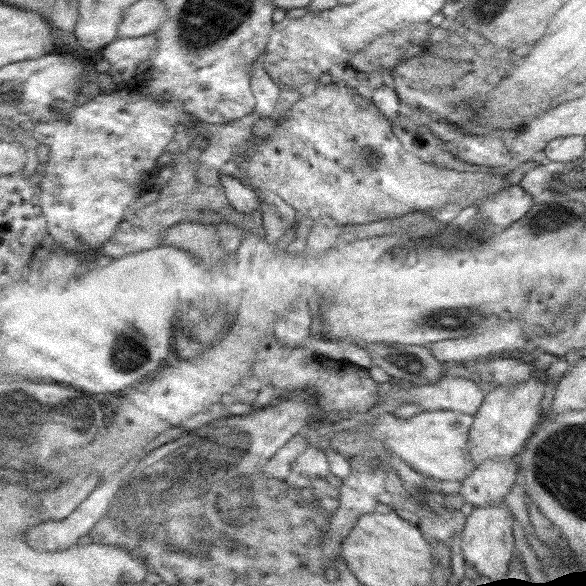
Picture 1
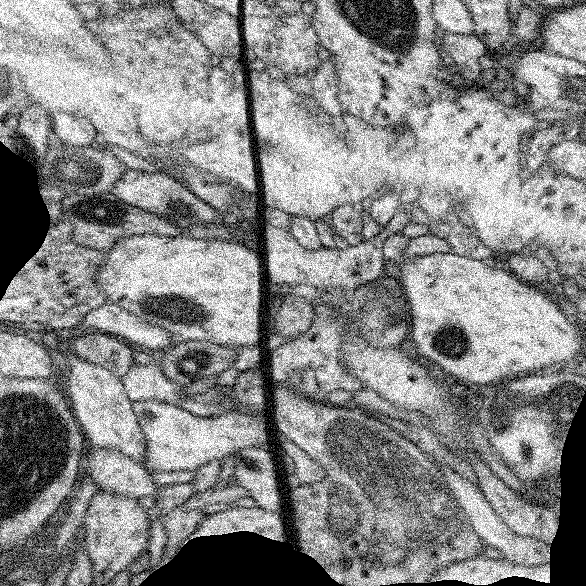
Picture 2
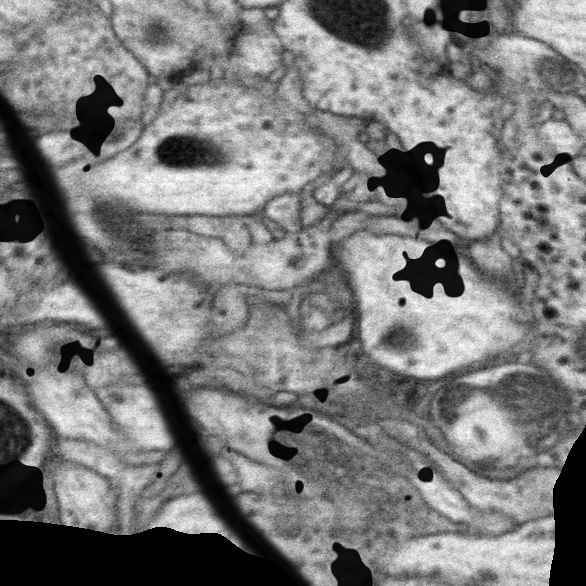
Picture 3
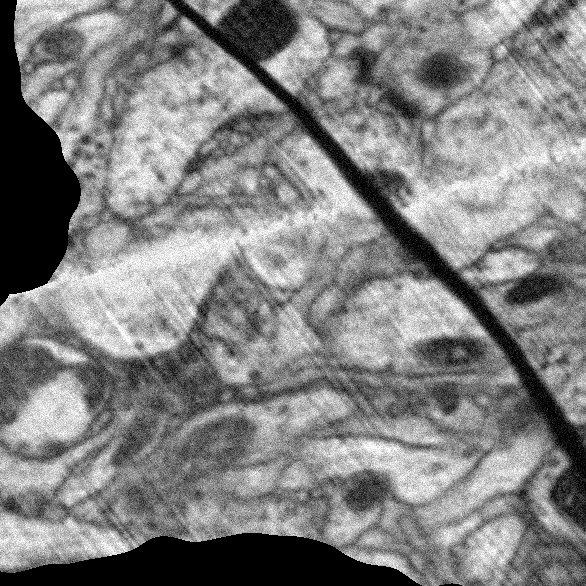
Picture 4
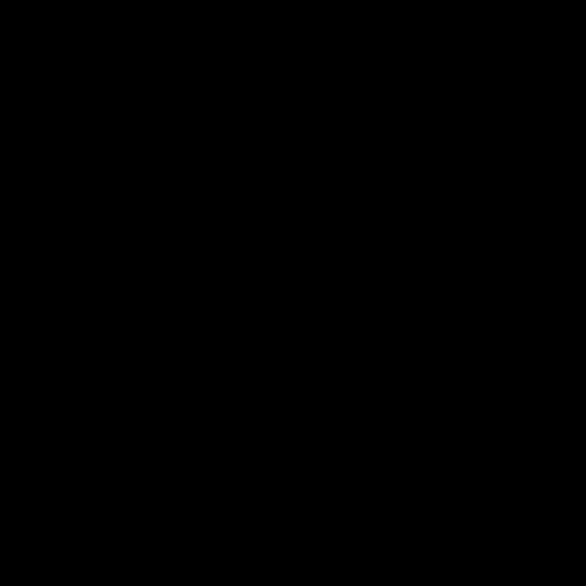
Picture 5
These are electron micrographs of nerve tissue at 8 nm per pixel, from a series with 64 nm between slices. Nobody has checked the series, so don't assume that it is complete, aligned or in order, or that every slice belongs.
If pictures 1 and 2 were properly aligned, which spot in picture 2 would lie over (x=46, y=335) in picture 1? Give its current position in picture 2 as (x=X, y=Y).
(x=532, y=328)

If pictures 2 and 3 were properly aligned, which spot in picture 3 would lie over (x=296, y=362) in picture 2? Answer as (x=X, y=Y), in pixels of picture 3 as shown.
(x=232, y=366)

